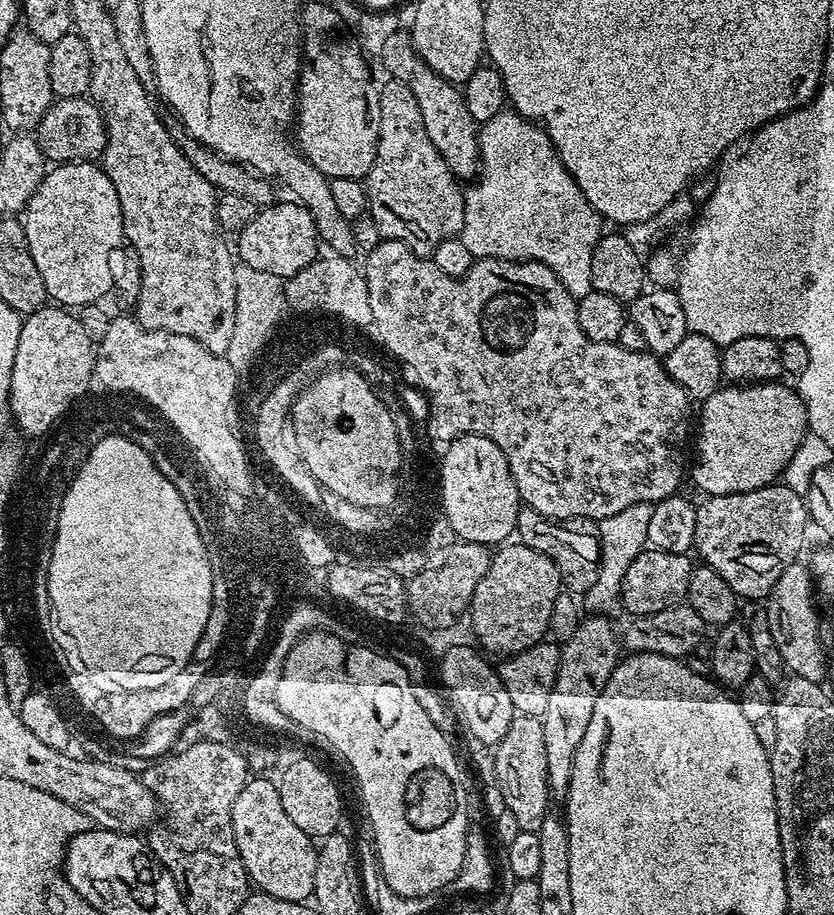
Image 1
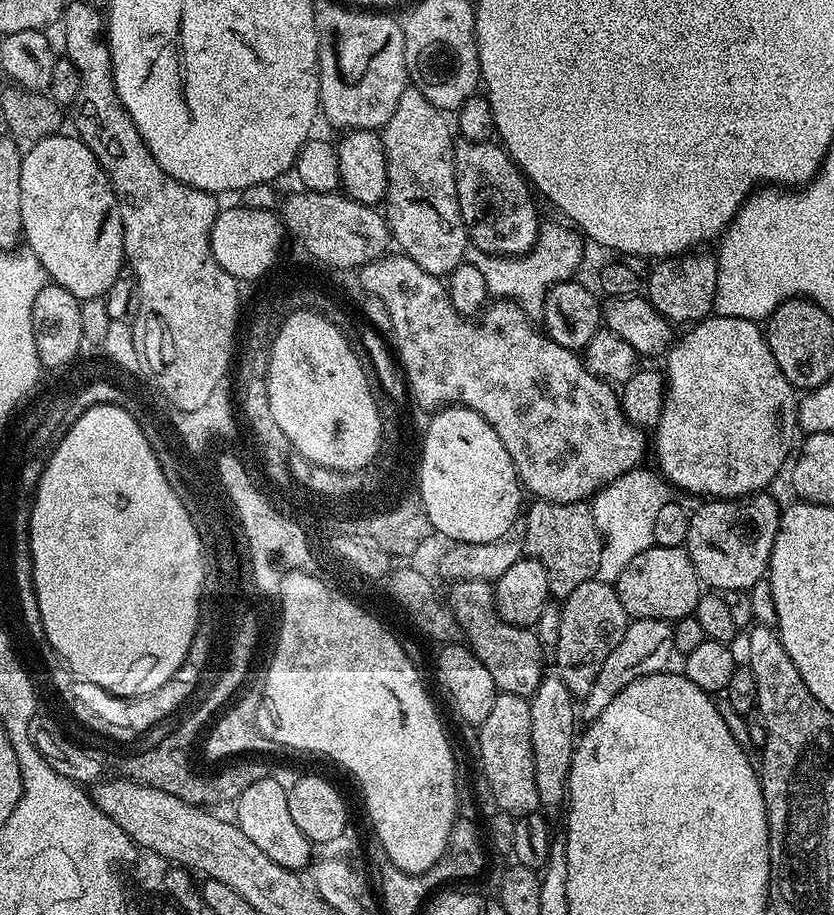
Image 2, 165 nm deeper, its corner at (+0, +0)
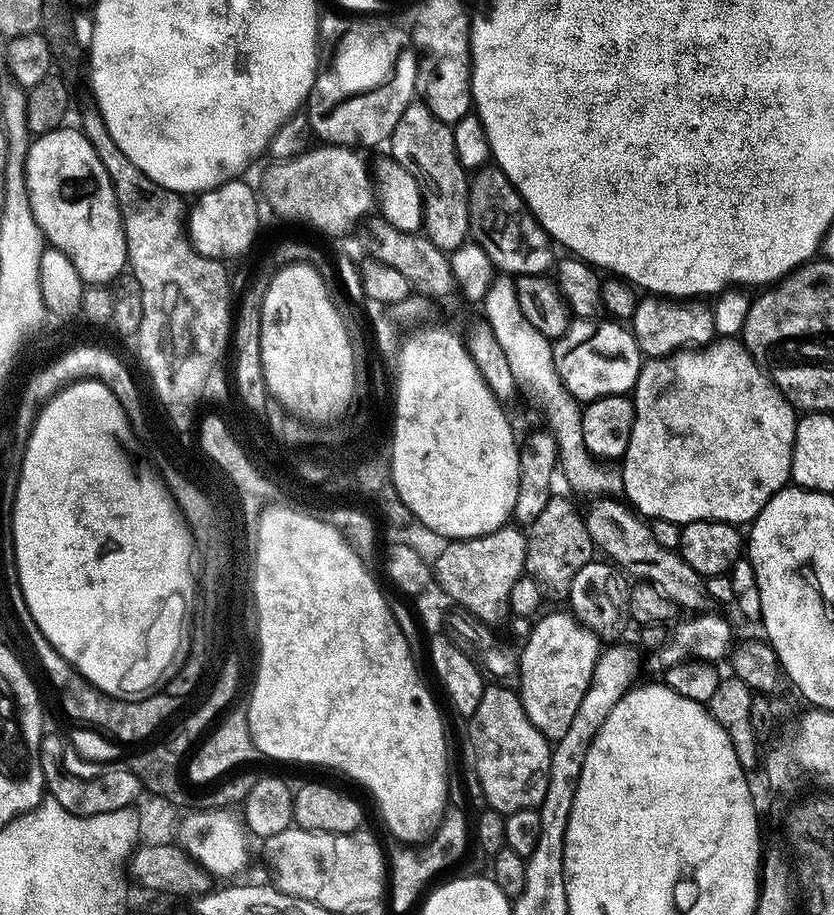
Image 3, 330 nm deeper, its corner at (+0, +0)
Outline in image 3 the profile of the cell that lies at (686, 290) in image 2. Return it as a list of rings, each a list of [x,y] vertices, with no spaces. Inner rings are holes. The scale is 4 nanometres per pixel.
[[[655,294],[636,301],[636,313],[630,321],[630,331],[645,357],[668,356],[689,346],[711,344],[716,331],[716,314],[707,303],[696,298],[669,298]]]

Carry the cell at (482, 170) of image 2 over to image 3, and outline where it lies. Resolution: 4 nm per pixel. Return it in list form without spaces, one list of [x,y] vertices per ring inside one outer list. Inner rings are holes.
[[[485,166],[471,177],[468,186],[468,230],[471,239],[486,250],[501,273],[539,276],[536,268],[547,273],[553,267],[553,245],[548,233],[536,220],[535,214],[528,210],[524,199],[501,168]]]

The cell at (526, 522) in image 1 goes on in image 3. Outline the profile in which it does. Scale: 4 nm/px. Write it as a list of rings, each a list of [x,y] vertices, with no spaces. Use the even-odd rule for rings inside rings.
[[[552,494],[542,512],[527,525],[526,535],[525,573],[538,582],[545,601],[567,601],[568,587],[574,582],[578,570],[594,559],[594,545],[585,513],[580,513],[566,497]]]

